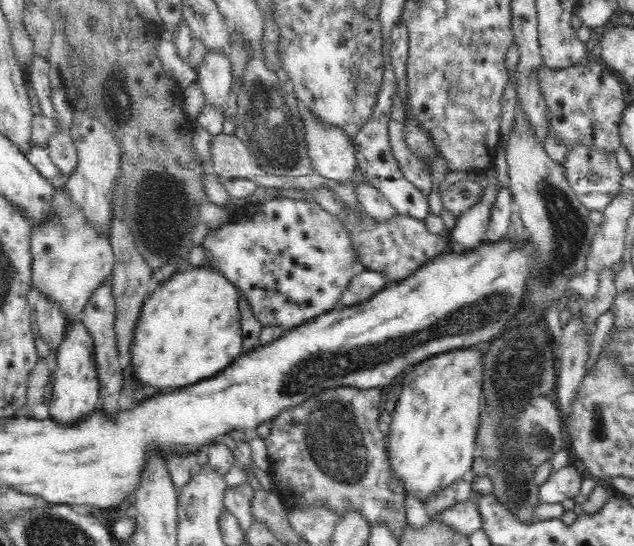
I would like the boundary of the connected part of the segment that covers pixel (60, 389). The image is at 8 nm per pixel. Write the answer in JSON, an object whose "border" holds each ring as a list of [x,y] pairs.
{"border":[[[74,321],[66,330],[66,336],[56,350],[56,368],[53,374],[53,392],[48,403],[49,420],[57,426],[76,429],[87,422],[100,407],[100,391],[97,385],[93,340],[80,321]]]}

